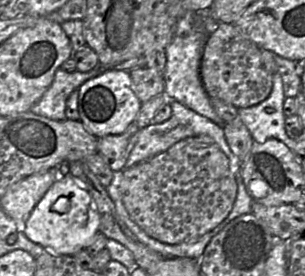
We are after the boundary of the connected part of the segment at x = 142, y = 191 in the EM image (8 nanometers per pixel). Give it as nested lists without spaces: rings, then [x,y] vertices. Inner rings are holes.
[[[207,135],[185,138],[167,151],[122,172],[120,192],[127,212],[149,236],[163,243],[186,242],[214,229],[228,216],[237,198],[237,183],[229,159],[214,139]]]

